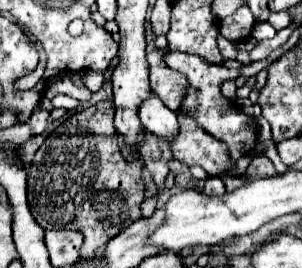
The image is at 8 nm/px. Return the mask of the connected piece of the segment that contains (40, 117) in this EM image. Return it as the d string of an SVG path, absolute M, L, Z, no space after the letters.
M38 107L38 111L28 119L28 125L30 125L36 133L42 133L51 122L52 118L50 116L50 111L42 107Z

